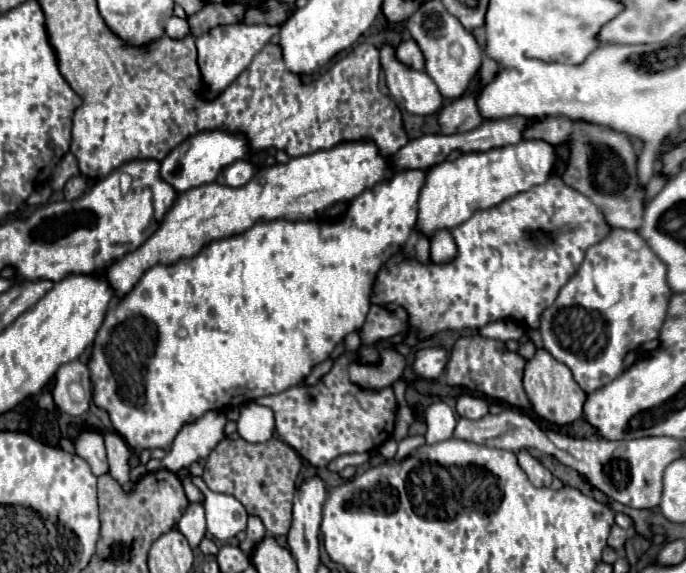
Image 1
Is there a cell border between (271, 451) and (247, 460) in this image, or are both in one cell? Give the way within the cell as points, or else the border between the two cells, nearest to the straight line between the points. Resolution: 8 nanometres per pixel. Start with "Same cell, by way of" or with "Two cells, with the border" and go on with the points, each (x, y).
Same cell, by way of (265, 458), (251, 465)

